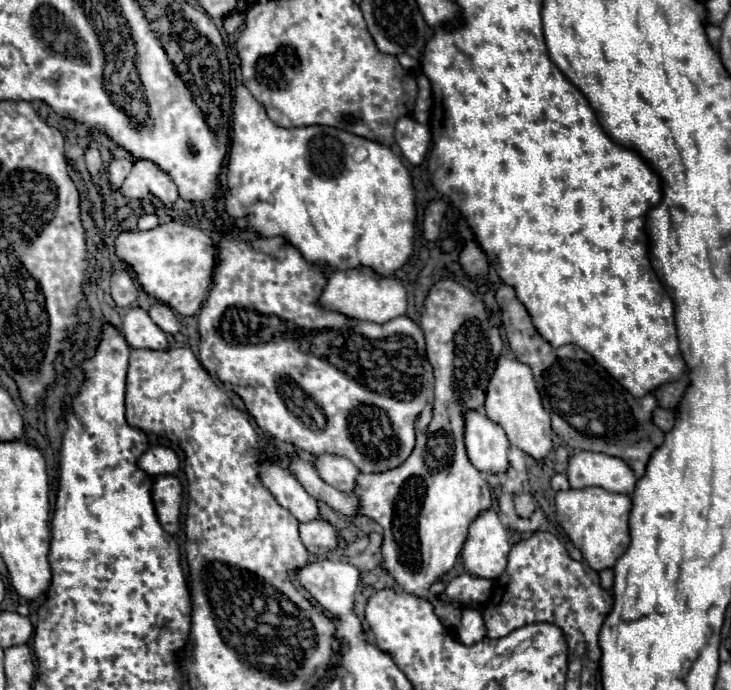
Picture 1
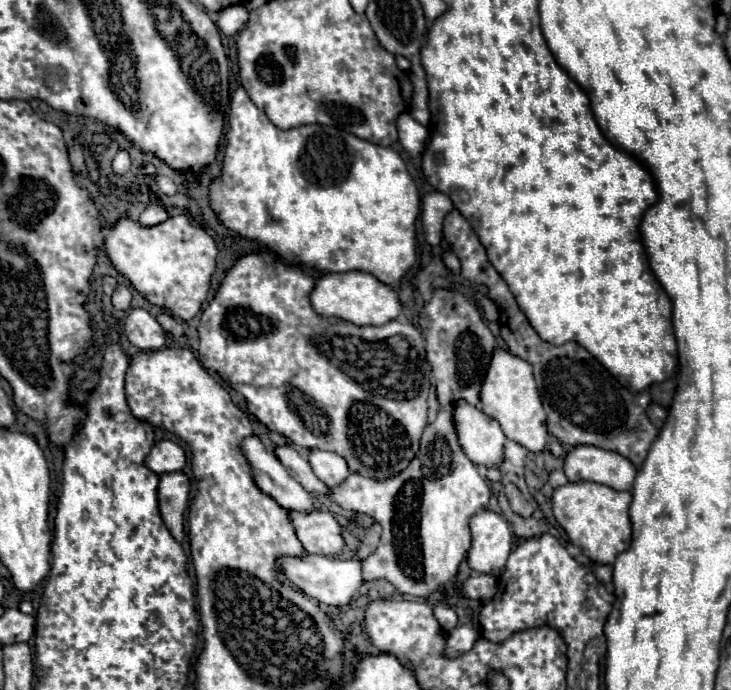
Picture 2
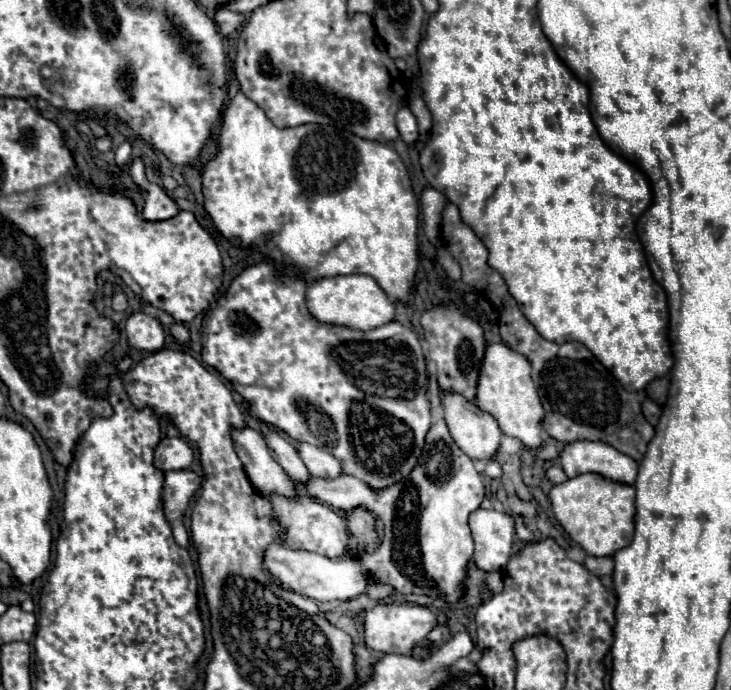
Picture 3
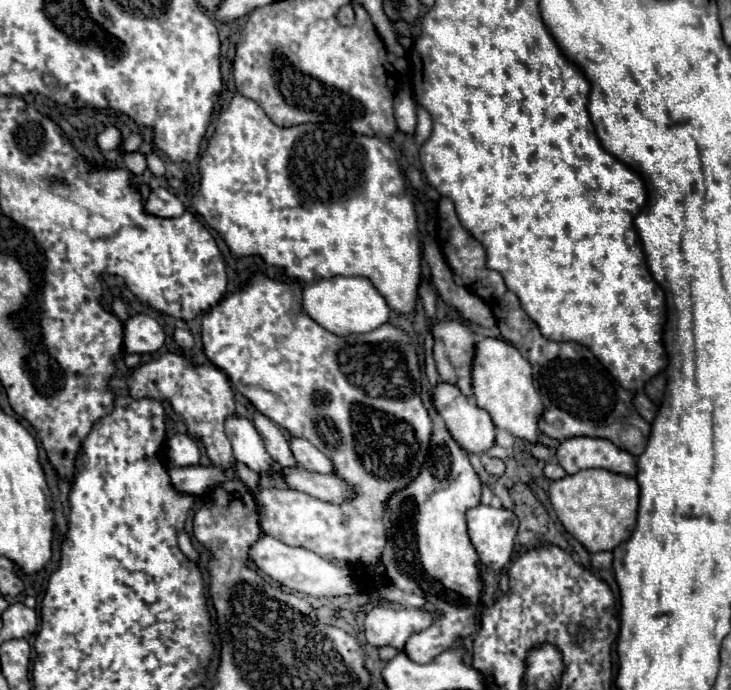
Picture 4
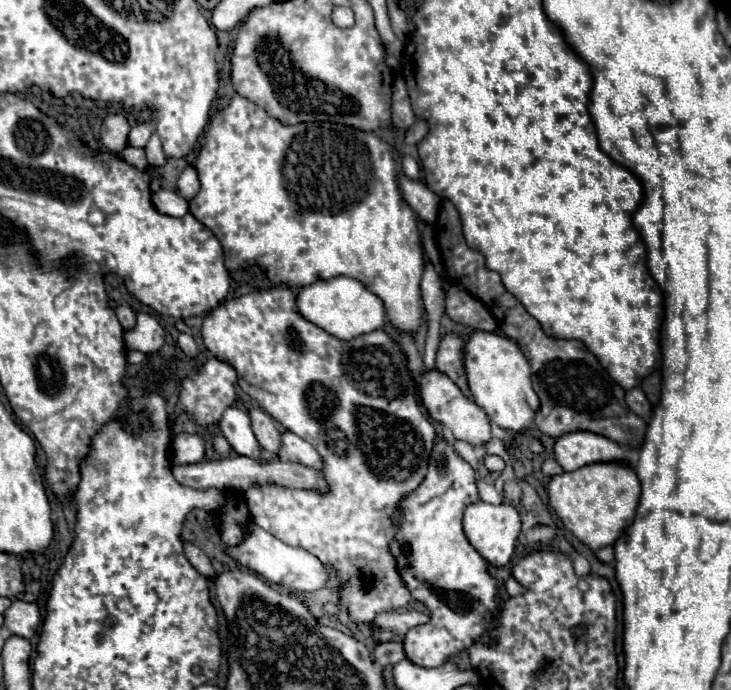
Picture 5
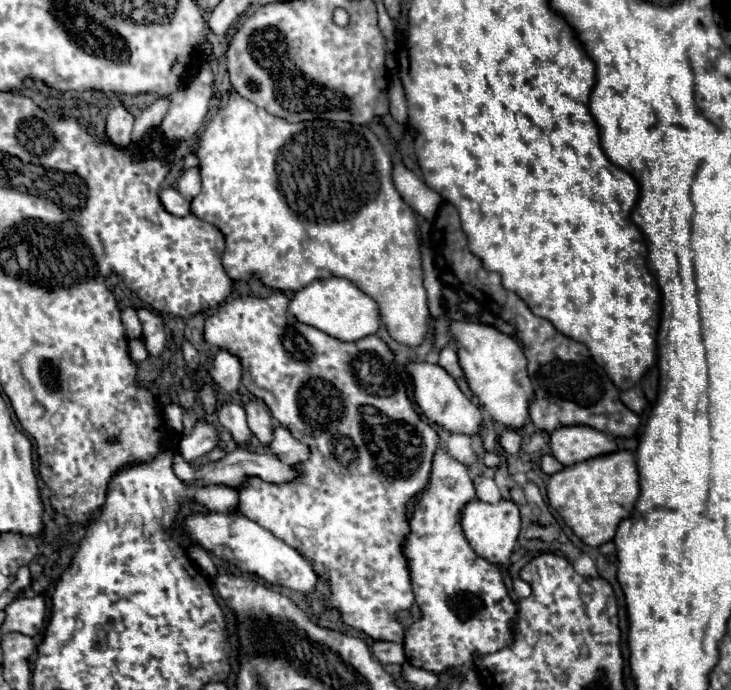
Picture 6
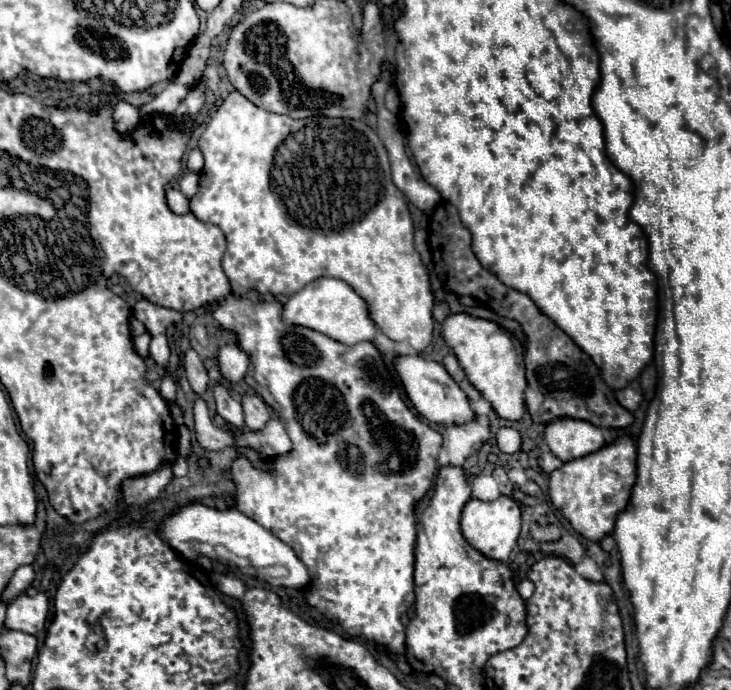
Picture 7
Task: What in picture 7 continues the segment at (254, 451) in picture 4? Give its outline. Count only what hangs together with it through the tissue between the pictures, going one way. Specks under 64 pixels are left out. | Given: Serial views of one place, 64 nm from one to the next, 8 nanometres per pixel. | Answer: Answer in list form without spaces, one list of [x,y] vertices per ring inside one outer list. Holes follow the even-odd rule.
[[[220,384],[214,388],[214,396],[216,396],[216,408],[218,414],[226,420],[228,426],[232,426],[234,430],[242,430],[244,428],[244,412],[242,412],[242,404],[236,402],[228,390]]]

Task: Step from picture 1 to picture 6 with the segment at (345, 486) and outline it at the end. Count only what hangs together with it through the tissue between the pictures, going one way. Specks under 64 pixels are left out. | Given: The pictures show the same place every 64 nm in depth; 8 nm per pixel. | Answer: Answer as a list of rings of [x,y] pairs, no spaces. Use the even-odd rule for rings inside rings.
[[[284,426],[274,428],[274,440],[268,446],[268,450],[286,464],[300,464],[310,456],[310,448],[304,446],[300,440],[296,440]]]

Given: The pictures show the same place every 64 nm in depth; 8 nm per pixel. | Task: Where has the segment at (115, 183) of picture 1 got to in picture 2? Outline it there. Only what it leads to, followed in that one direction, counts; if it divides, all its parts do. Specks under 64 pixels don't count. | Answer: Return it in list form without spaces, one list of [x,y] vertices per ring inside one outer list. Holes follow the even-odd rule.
[[[120,150],[120,152],[116,154],[116,158],[112,160],[112,170],[114,170],[114,174],[118,174],[118,176],[124,176],[124,174],[130,170],[130,156],[128,156],[124,150]]]

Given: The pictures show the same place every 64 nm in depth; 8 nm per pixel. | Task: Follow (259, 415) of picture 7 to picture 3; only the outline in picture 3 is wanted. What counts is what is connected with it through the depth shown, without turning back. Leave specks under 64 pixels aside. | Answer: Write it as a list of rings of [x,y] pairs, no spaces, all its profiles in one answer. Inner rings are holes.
[[[262,422],[262,432],[266,436],[266,444],[270,448],[270,454],[274,456],[274,460],[286,470],[286,474],[294,480],[294,482],[300,482],[300,484],[306,484],[312,476],[308,472],[308,468],[304,466],[304,462],[300,460],[298,456],[298,450],[288,444],[274,428],[270,428],[268,424]]]

